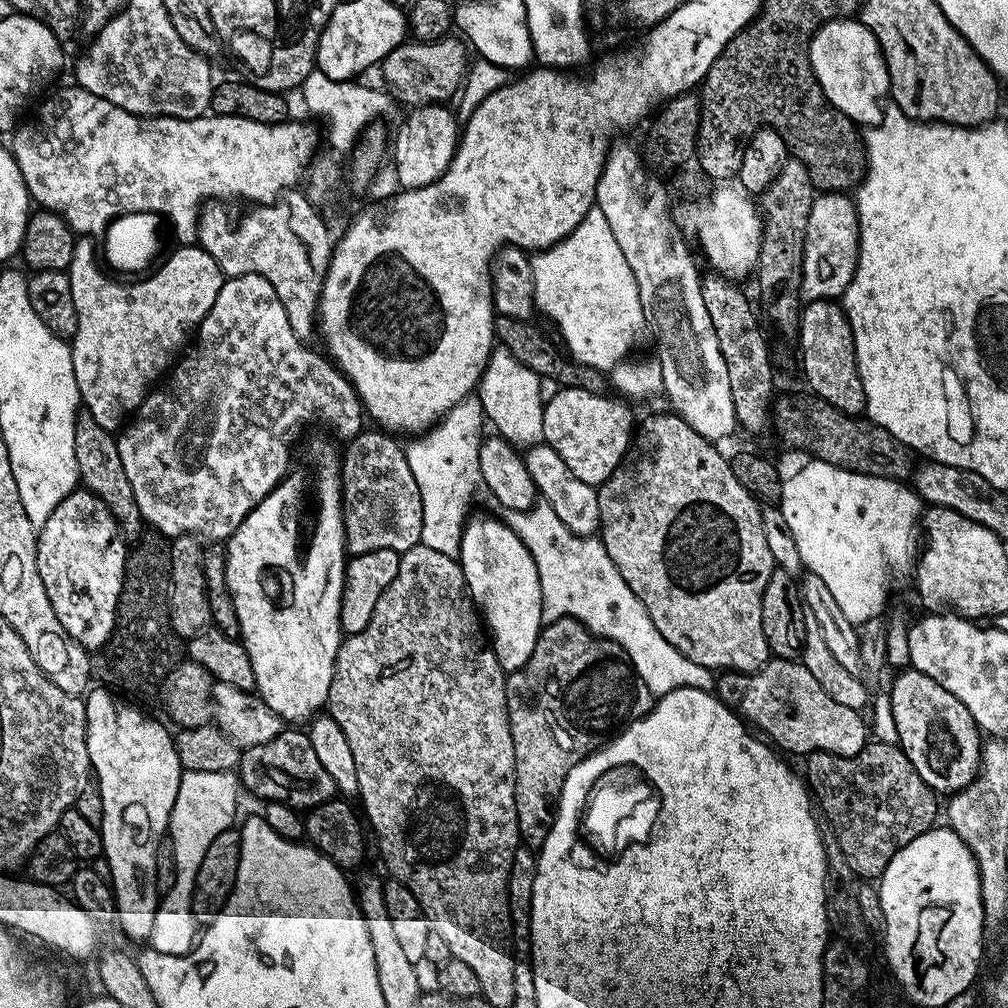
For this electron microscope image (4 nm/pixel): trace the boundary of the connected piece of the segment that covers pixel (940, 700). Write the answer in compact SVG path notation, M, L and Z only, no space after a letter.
M907 667L895 673L896 681L892 684L892 724L896 727L895 739L910 758L914 770L922 774L922 782L930 786L937 794L951 794L961 792L969 782L976 778L976 772L980 769L980 750L982 747L982 733L976 727L974 718L946 686L938 686L934 678L922 674L914 667Z

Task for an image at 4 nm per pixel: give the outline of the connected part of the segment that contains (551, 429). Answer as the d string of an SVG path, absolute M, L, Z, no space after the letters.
M561 387L547 397L544 416L540 425L544 428L543 443L558 450L558 458L582 478L582 482L601 485L622 463L632 443L634 420L629 405L623 399L611 400L608 394L582 390L581 388Z

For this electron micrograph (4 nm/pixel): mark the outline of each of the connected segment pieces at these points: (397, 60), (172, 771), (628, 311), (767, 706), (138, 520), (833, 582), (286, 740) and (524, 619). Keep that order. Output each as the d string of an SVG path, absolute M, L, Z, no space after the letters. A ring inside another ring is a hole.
M452 39L405 42L390 50L390 54L382 61L387 91L407 106L444 104L453 95L452 100L461 91L470 65L470 52L465 41Z
M94 686L88 690L84 698L84 709L86 710L87 720L86 744L89 765L95 781L99 786L99 793L102 794L103 818L100 820L98 827L102 834L103 857L106 857L110 866L110 887L114 897L114 916L120 919L120 928L130 939L147 942L150 938L150 930L154 930L154 914L158 910L158 906L162 899L160 892L156 889L157 846L167 835L169 818L172 816L174 802L177 800L178 786L181 784L184 769L177 756L173 733L171 731L168 732L160 723L144 716L138 709L126 705L123 700L125 700L123 697L120 697L115 691L112 691L106 686Z
M593 206L567 238L551 248L537 251L531 262L537 309L556 323L559 339L568 343L567 355L578 364L610 373L611 387L613 384L629 401L659 397L664 391L659 359L624 360L616 364L639 342L640 335L645 335L646 325L642 298L638 298L638 282L616 280L616 272L612 269L612 264L623 266L626 257L614 239L610 222L606 222L606 214ZM560 288L564 288L564 296Z
M772 658L751 674L728 670L721 676L724 677L718 680L720 699L753 729L761 728L756 730L777 749L801 754L832 752L836 756L853 756L869 743L868 728L860 717L863 715L850 706L838 706L838 702L818 686L814 674L806 670L803 662Z
M87 410L81 411L76 417L74 430L74 458L78 462L79 483L87 491L92 492L114 514L121 533L128 538L136 538L145 531L144 519L140 517L138 502L134 498L134 490L130 486L130 478L126 478L126 470L122 467L122 458L118 454L117 437L107 432Z
M812 458L809 461L784 480L778 507L782 510L782 518L786 518L786 526L790 526L790 534L794 534L794 542L798 542L798 554L804 568L822 578L831 596L838 601L842 614L846 614L852 624L863 626L887 606L892 571L908 564L912 531L918 528L922 501L907 483L870 474L854 474L825 460Z
M285 730L270 738L270 742L262 742L262 746L243 749L238 780L243 791L245 788L253 792L260 802L277 800L297 810L311 810L337 795L334 778L330 778L321 760L314 755L314 746L310 746L310 738L304 730Z
M475 516L464 525L458 563L464 571L472 603L486 625L498 662L505 674L511 674L526 666L530 654L534 654L544 624L544 599L538 566L511 523L504 521L503 524L492 516Z

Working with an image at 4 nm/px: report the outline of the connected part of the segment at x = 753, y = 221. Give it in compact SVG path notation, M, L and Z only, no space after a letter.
M720 186L709 200L702 200L698 204L686 205L684 213L678 216L678 224L685 233L696 236L700 248L708 259L707 267L722 276L737 282L743 281L743 276L751 277L754 269L760 263L760 239L762 238L762 221L757 201L749 193L736 186Z

